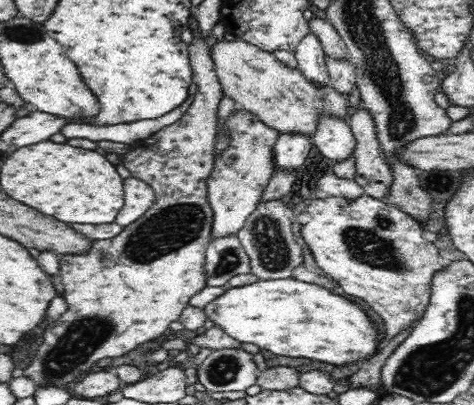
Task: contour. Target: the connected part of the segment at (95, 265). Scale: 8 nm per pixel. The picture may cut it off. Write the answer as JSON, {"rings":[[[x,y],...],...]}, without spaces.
{"rings":[[[196,16],[187,21],[194,31],[194,41],[189,44],[189,58],[193,82],[198,86],[190,107],[172,125],[135,142],[122,156],[122,165],[131,176],[140,178],[154,189],[154,206],[138,220],[127,225],[116,237],[93,240],[86,253],[66,253],[60,258],[60,277],[64,286],[63,297],[67,310],[56,323],[51,323],[44,333],[44,343],[36,349],[32,363],[23,371],[38,386],[65,387],[90,372],[93,363],[104,358],[118,357],[136,349],[140,344],[160,337],[169,330],[168,325],[179,319],[192,295],[207,287],[206,249],[213,232],[214,215],[207,198],[207,179],[215,165],[215,143],[220,126],[216,111],[225,96],[215,72],[208,43],[200,36]]]}

